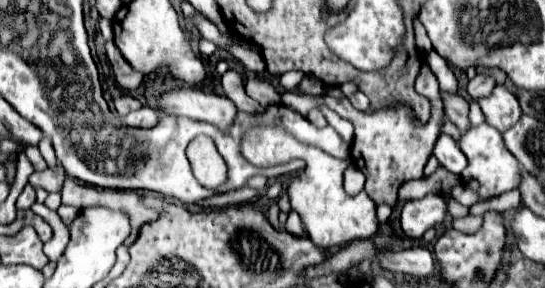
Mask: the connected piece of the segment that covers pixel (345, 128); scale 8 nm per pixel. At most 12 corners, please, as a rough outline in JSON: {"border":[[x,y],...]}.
{"border":[[319,108],[327,122],[343,134],[343,140],[353,140],[353,128],[347,120],[329,108]]}

